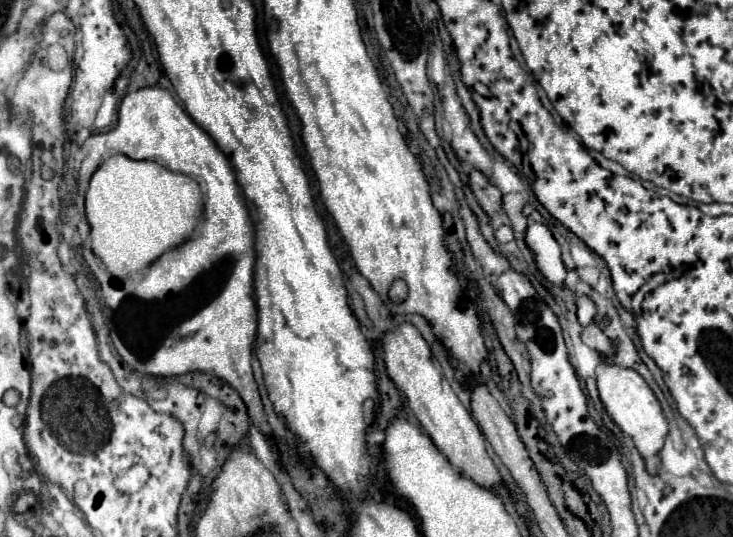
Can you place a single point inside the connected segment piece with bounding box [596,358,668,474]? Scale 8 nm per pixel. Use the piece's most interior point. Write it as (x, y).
(631, 404)

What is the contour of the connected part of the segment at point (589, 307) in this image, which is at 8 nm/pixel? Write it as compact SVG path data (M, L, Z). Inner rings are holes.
M578 296L578 298L576 298L576 304L578 304L578 322L580 322L582 326L590 324L592 318L596 316L596 306L594 306L594 302L592 302L588 296Z

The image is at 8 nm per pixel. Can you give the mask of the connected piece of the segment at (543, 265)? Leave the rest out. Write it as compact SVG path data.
M532 222L526 230L526 244L536 256L538 270L556 286L564 284L566 268L560 260L560 246L544 224Z

